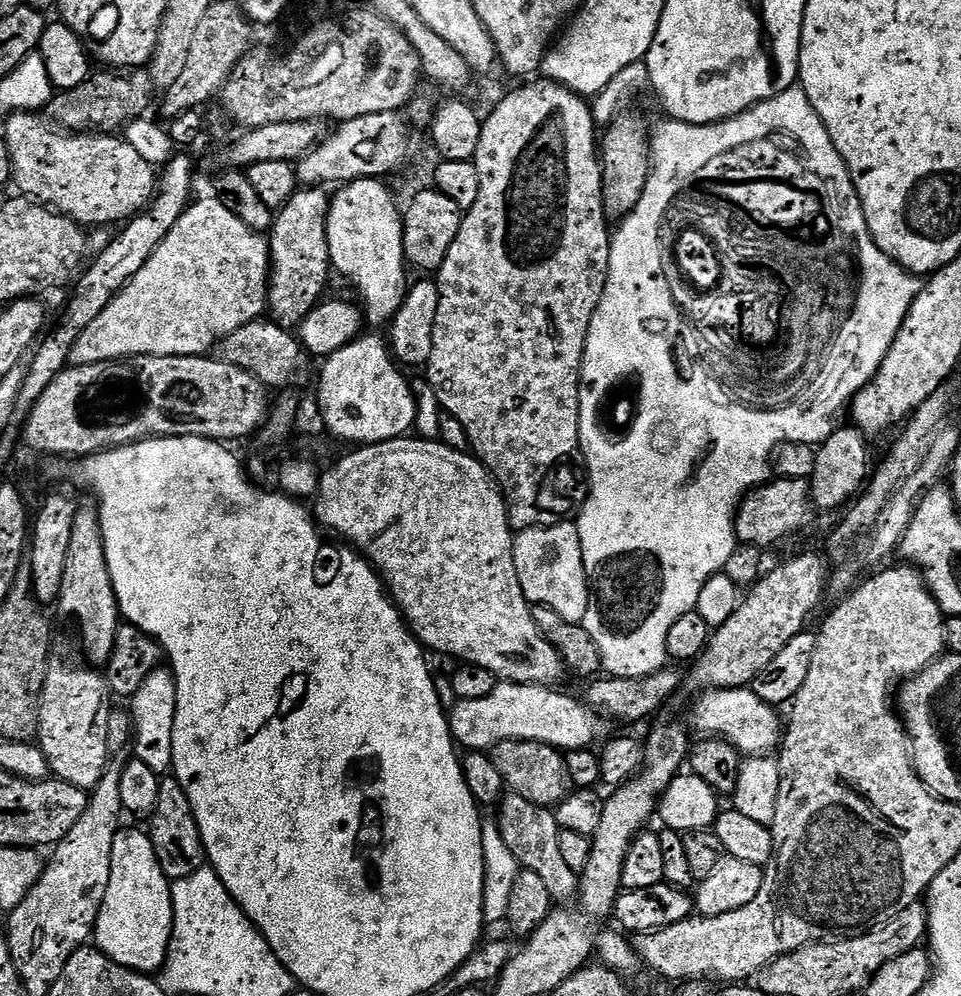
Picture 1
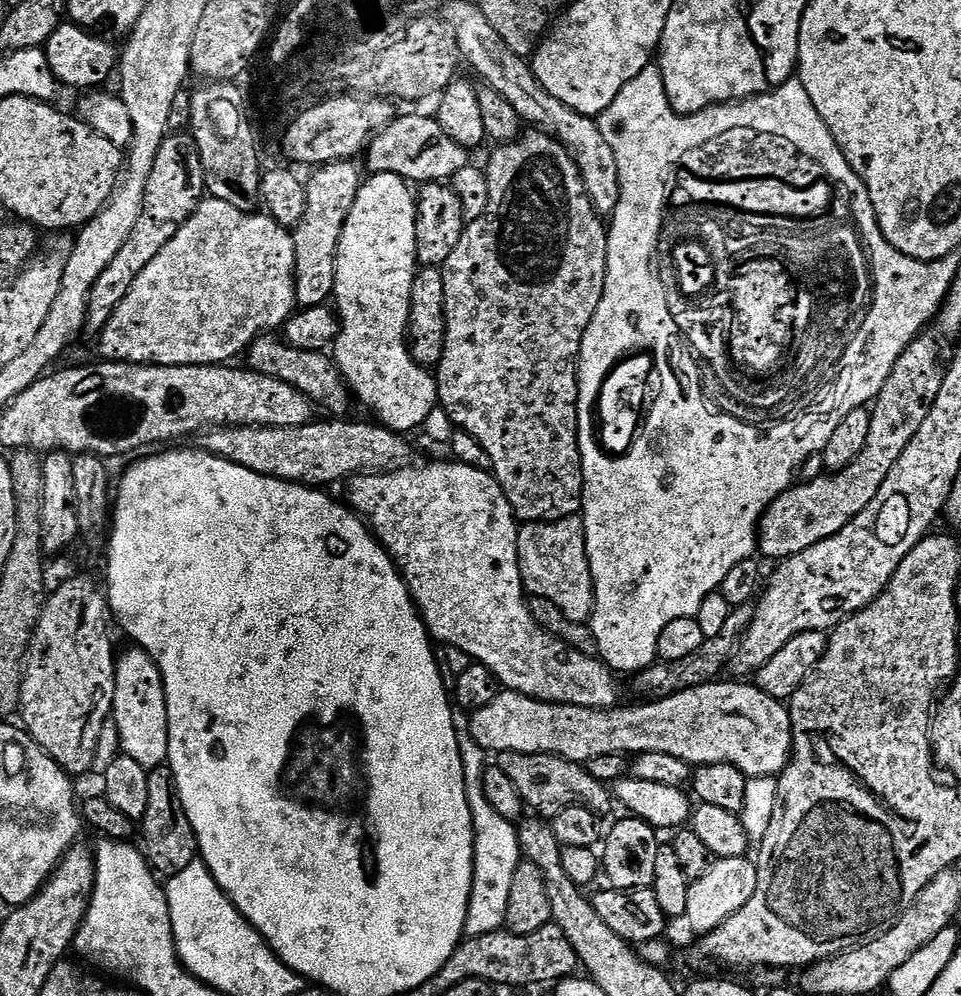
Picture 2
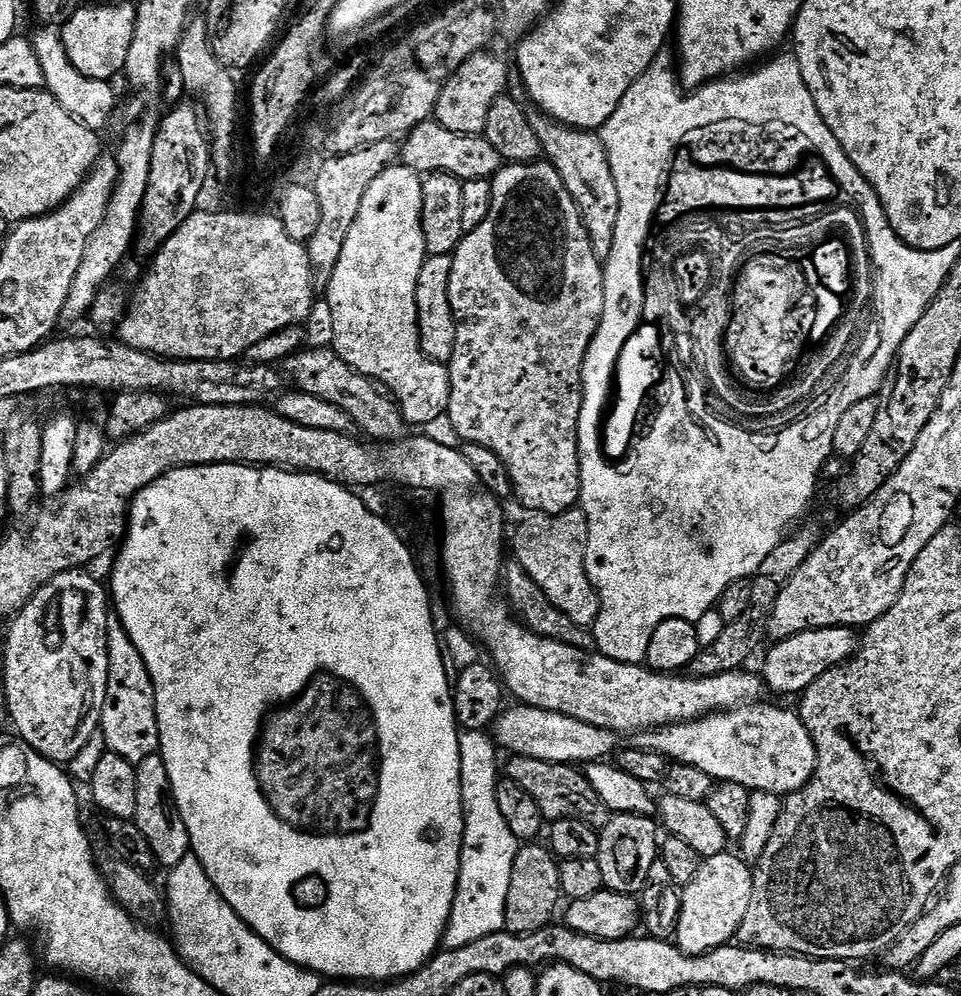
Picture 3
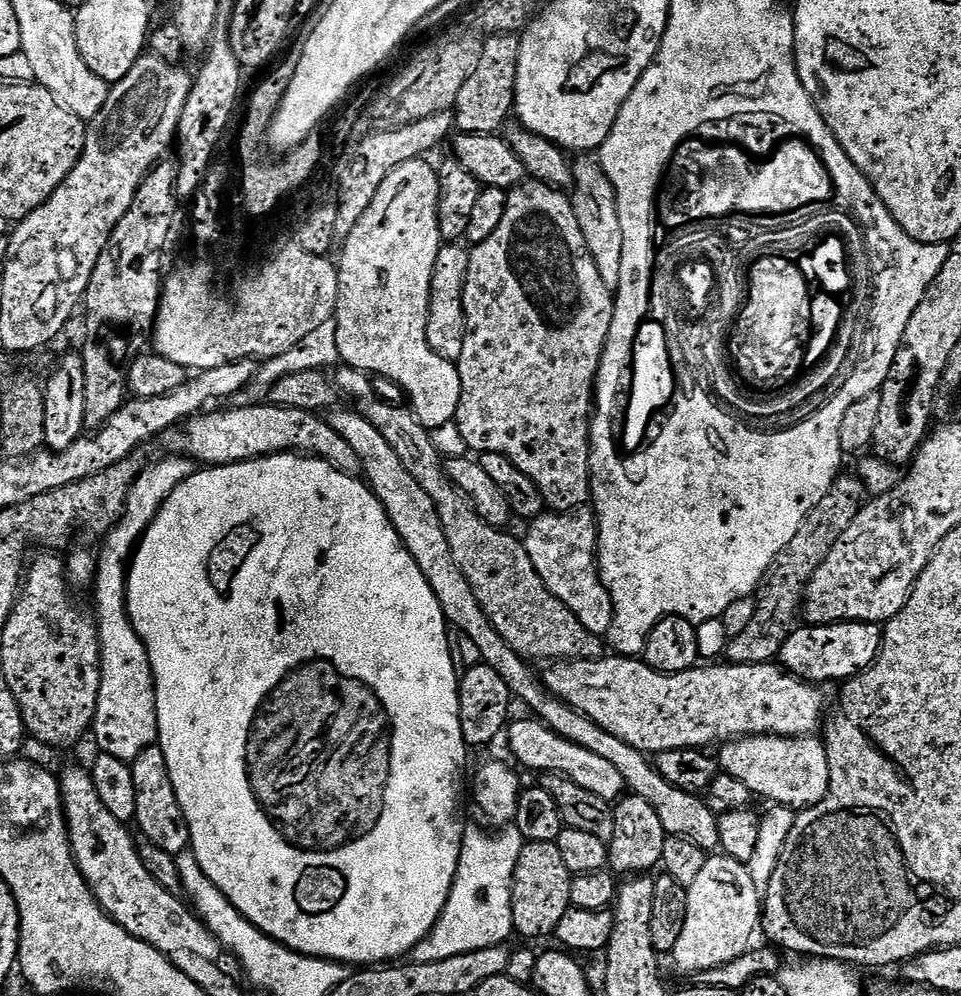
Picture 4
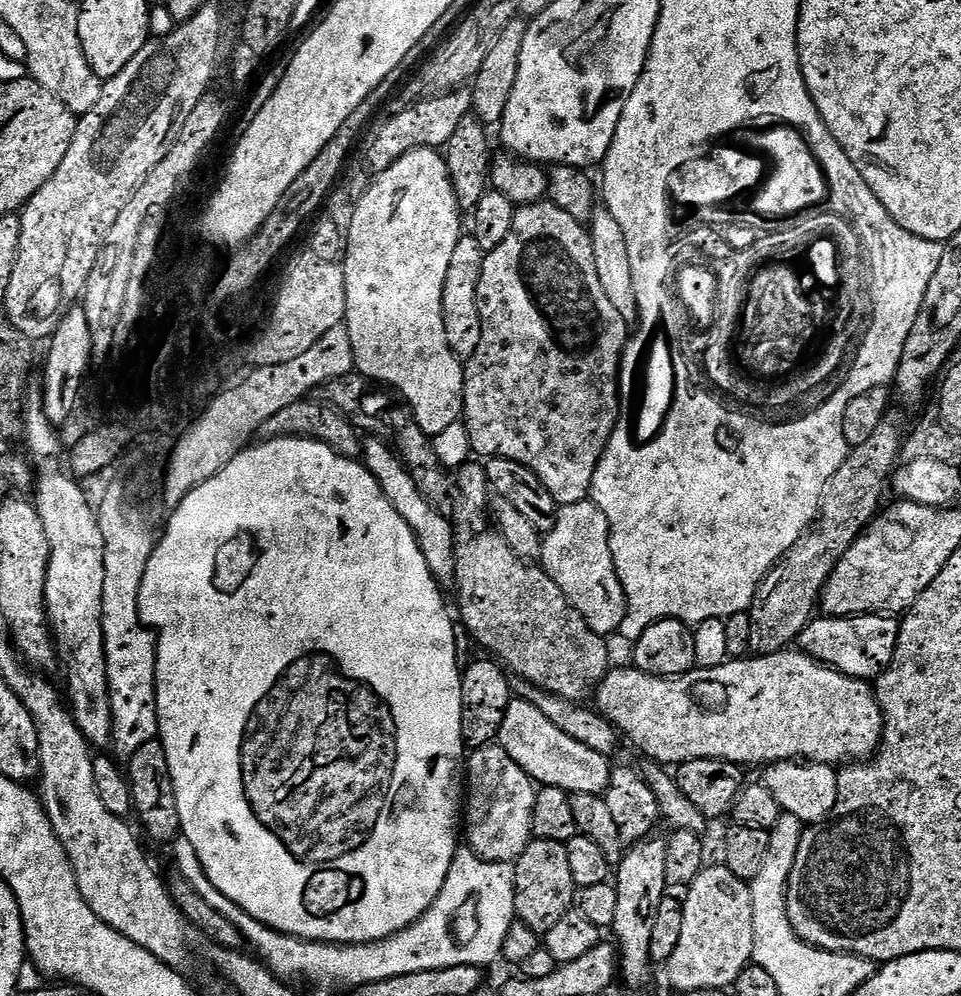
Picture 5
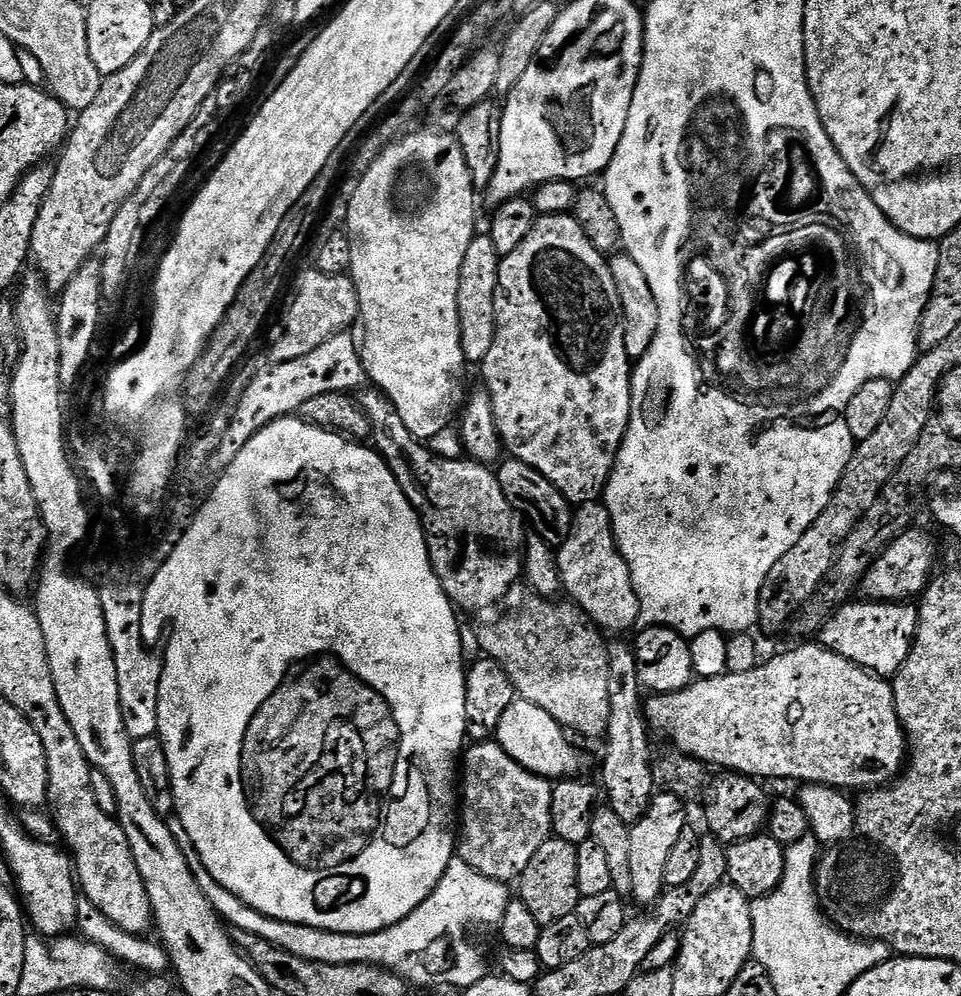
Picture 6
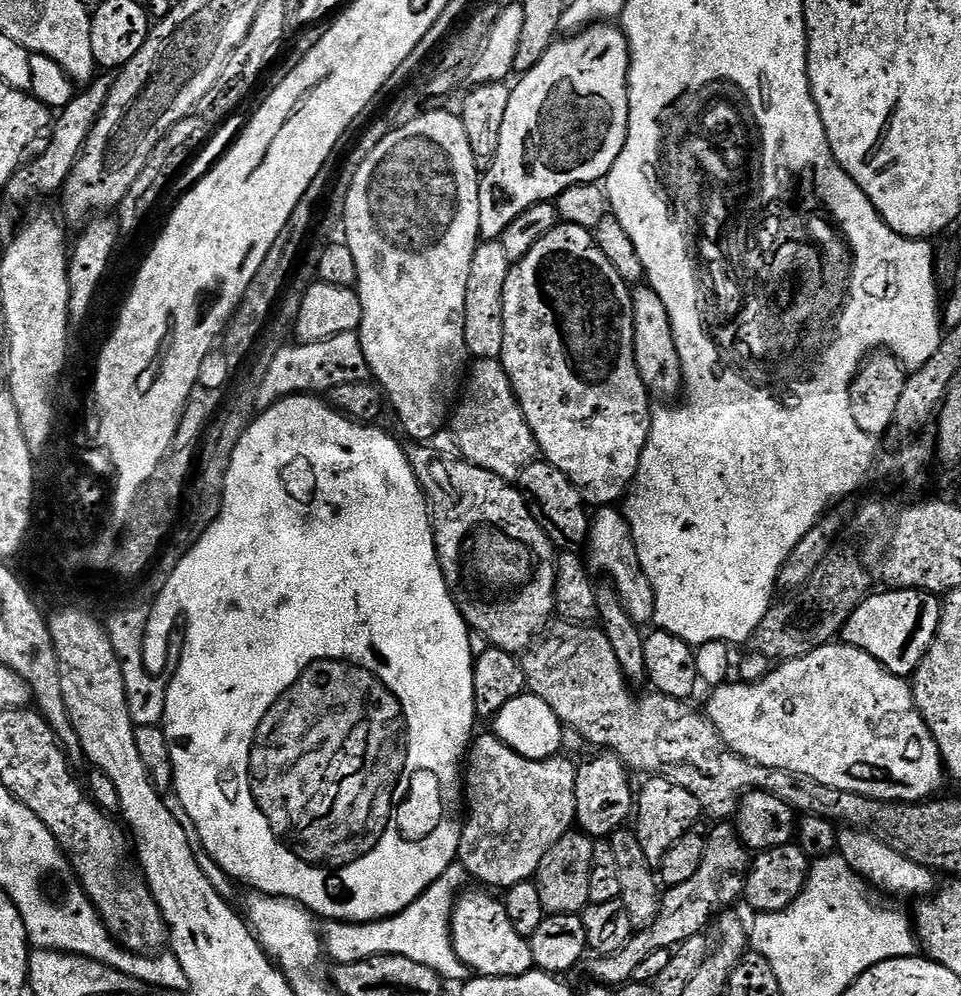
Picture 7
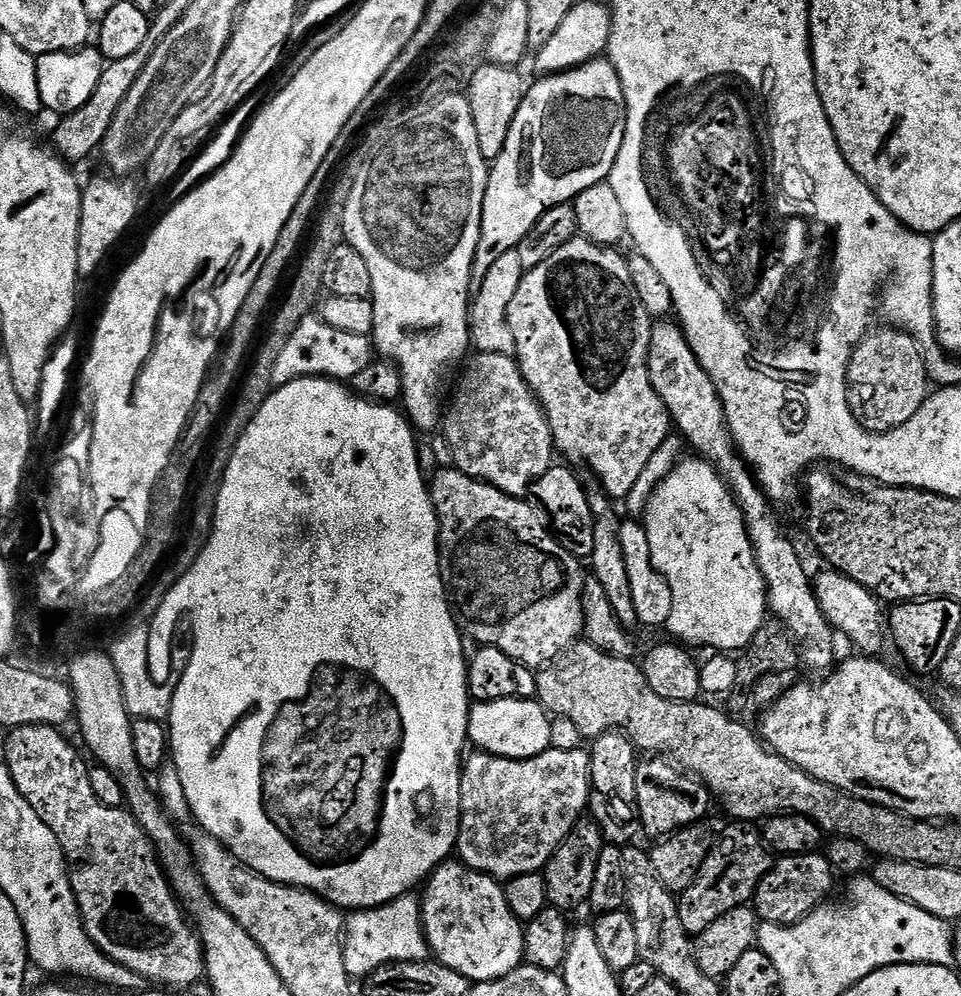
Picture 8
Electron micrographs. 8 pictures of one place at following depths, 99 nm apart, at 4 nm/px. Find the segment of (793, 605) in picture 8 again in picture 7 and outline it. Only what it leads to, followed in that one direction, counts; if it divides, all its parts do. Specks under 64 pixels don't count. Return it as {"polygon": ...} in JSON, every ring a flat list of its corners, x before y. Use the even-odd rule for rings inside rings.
{"polygon":[[647,286,632,288,632,305,634,306,634,362,638,366,638,374,653,397,661,396,660,400,664,402,675,401,675,396,681,395,684,378,666,306,662,306,662,298,658,298,656,291]]}

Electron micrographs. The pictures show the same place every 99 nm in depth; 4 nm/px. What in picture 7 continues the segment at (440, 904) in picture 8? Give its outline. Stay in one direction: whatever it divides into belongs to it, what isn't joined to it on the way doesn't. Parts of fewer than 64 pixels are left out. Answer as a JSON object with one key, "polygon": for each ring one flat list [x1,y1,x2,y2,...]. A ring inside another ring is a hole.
{"polygon":[[465,891,457,899,456,906,452,909,452,946,458,958,468,967,469,973,475,974,477,977,521,976,533,971,534,965,527,939,520,937,514,930,503,903,499,899,495,900,494,897,487,896,487,894,492,895,487,891,484,891,485,893,467,892]]}

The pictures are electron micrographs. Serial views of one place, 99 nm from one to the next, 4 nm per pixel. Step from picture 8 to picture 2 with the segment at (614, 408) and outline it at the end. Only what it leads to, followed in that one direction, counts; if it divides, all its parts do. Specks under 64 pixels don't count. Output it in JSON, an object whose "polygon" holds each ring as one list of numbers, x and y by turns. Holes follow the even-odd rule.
{"polygon":[[528,130,510,143,501,144,491,150,492,157,489,158,488,164,486,163,490,188,490,202,486,206,486,214,482,214,482,218,465,227,454,254,450,254,450,258,446,258,446,262,442,265,446,290,446,342,442,358,434,369,436,395,439,407,446,410,453,425,459,431,469,432,474,438,478,438,482,450,486,450,486,454,490,456,492,463,490,471,502,486,517,517,524,522,561,520,567,516,577,515,581,511,584,499,584,471,578,430,580,397,578,361,586,326,590,326,590,318,594,318,594,310,598,310,598,302,602,302,606,286,608,228,588,196,578,166,572,161,572,155,556,141,554,136,547,136,545,132,539,130]]}

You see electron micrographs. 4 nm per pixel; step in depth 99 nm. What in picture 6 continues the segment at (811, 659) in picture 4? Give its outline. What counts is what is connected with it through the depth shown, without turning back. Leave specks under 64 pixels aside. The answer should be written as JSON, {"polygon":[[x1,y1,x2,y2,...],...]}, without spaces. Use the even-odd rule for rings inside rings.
{"polygon":[[867,598,844,604,822,626,818,634,818,643,826,650,854,662,859,668,866,668,881,678,891,678,904,665,912,649,916,632,920,628,920,610,912,602,881,602]]}

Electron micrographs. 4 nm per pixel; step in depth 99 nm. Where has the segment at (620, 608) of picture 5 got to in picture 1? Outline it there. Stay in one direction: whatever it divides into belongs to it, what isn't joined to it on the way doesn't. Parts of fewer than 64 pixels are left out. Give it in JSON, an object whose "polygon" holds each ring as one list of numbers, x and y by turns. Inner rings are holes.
{"polygon":[[561,522,548,524,544,528,525,528,515,537,514,566,518,570,518,582,522,586,522,594,529,604,554,610,558,618,564,618,571,624,583,625,588,609,588,579,582,562,582,542,575,523]]}

